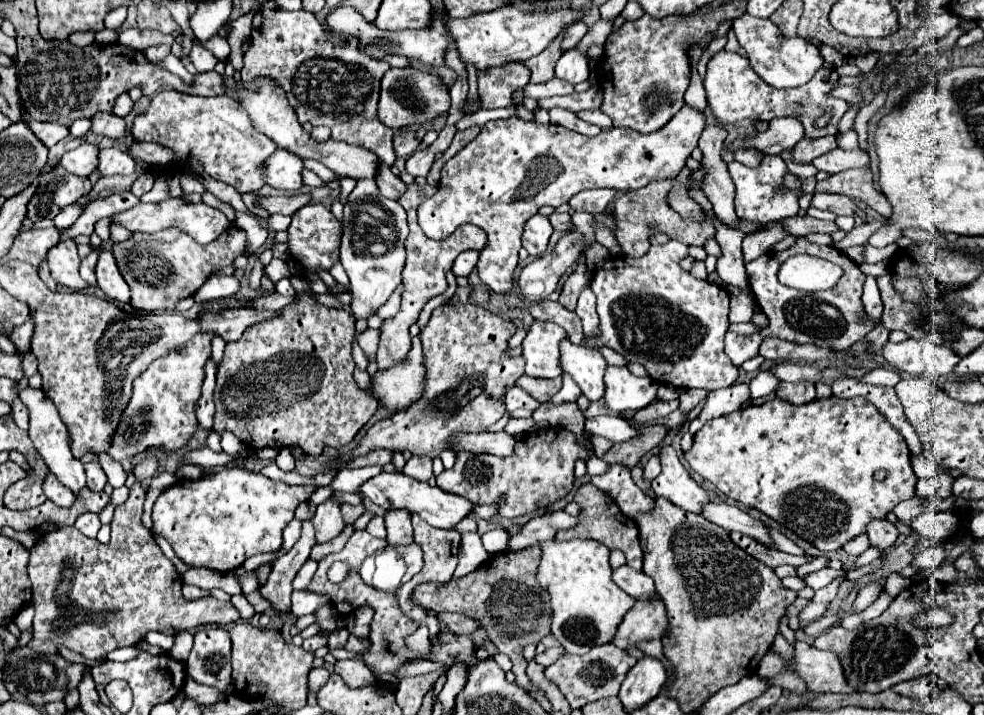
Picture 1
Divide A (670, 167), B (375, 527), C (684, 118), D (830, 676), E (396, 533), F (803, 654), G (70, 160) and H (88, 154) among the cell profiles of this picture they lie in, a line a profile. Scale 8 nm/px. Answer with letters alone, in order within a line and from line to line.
A C
B
D F
E
G H

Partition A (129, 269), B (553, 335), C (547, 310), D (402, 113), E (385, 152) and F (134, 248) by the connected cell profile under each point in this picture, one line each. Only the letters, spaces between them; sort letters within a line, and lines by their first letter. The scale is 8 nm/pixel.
A F
B
C
D
E

